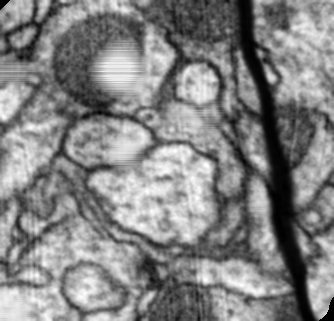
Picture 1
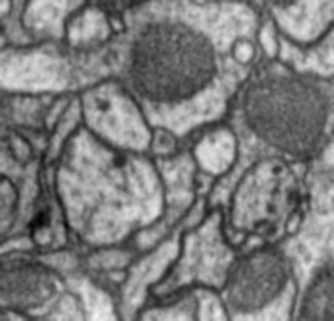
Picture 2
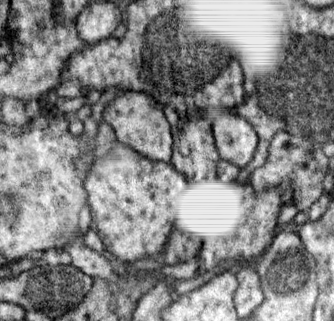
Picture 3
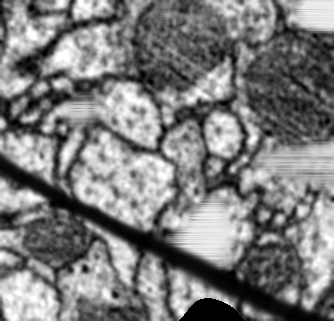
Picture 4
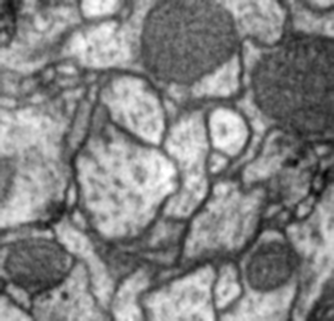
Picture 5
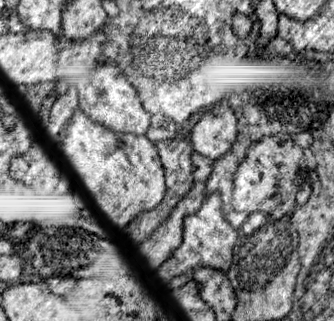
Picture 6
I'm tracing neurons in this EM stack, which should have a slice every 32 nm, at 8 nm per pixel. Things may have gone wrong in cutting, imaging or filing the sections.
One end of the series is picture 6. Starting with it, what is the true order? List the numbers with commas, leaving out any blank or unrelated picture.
6, 2, 1, 4, 5, 3

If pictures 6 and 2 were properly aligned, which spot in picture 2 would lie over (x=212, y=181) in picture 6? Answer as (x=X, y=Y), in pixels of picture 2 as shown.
(x=214, y=198)

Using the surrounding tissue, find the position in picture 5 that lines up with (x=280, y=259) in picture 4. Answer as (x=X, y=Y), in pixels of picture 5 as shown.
(x=280, y=254)

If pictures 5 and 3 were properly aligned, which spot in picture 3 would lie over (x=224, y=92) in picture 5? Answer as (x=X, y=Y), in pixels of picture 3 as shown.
(x=228, y=101)

